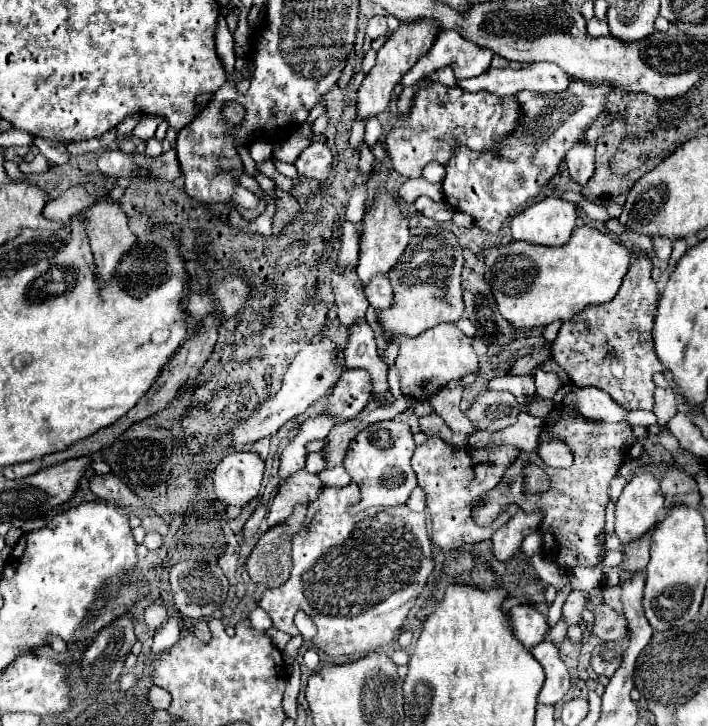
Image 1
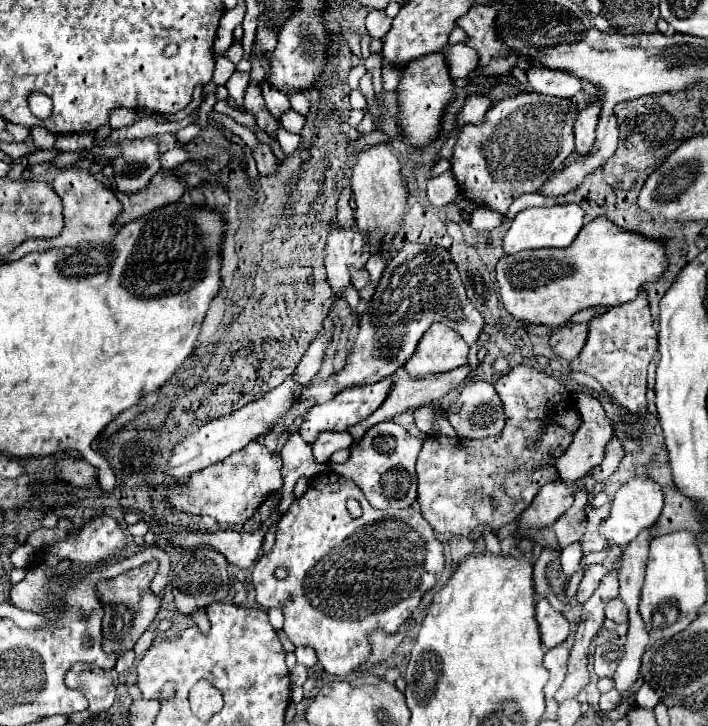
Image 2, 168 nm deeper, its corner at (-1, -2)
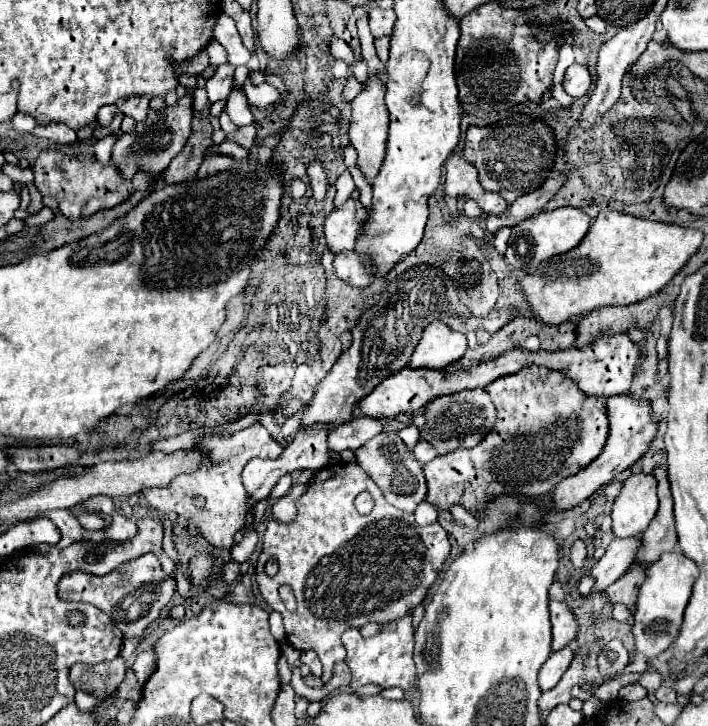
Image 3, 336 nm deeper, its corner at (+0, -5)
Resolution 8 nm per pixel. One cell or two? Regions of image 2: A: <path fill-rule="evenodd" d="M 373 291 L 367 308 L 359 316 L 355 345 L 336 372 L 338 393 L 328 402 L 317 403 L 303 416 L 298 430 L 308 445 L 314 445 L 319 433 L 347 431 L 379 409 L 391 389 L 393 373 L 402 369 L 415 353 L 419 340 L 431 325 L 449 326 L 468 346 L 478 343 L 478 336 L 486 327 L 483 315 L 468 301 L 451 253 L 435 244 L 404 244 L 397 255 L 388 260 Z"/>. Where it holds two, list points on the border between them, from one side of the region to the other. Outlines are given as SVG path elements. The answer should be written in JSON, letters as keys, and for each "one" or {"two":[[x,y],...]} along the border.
{"A":{"two":[[391,377],[387,376],[363,385],[350,385],[338,391]]}}

